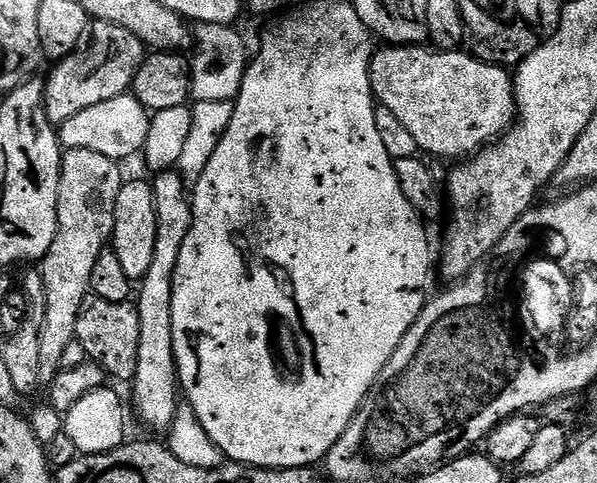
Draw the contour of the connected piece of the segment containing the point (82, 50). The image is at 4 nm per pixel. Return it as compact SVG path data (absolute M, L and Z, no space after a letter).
M91 20L90 28L78 46L55 64L58 66L51 71L50 78L45 78L48 119L61 123L88 107L96 107L96 103L129 94L147 56L147 46L136 39L132 31L116 23Z

